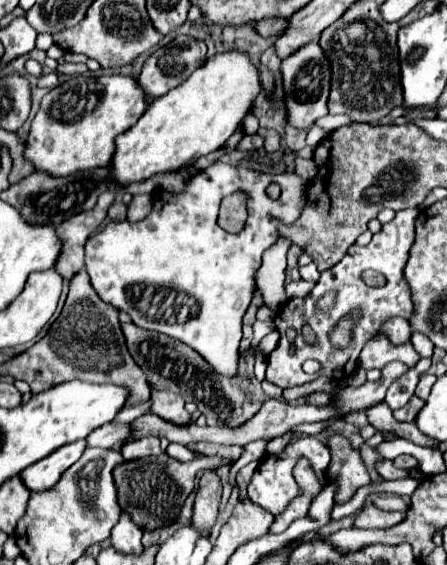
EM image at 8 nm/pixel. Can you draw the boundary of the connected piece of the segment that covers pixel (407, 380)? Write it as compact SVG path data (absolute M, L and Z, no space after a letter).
M421 357L419 359L419 363L413 367L413 369L409 369L405 375L401 375L395 383L391 383L391 387L387 389L387 397L385 397L385 403L395 411L395 409L399 409L399 407L403 407L409 399L411 399L411 395L413 395L413 391L415 391L415 385L417 385L417 381L419 381L419 375L421 373L425 373L427 369L431 367L431 359L427 357Z

